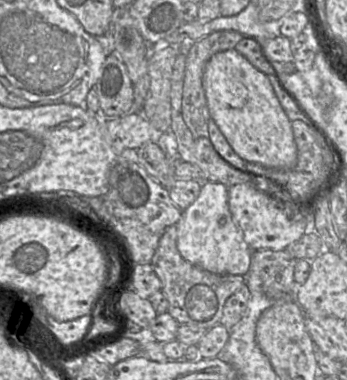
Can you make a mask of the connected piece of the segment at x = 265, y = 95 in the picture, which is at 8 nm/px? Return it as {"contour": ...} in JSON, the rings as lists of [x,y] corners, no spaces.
{"contour":[[[234,49],[214,54],[205,65],[202,81],[210,118],[240,158],[268,169],[285,169],[288,172],[317,171],[315,161],[305,161],[302,168],[294,168],[297,162],[297,144],[291,122],[268,76],[257,70],[245,57]]]}

